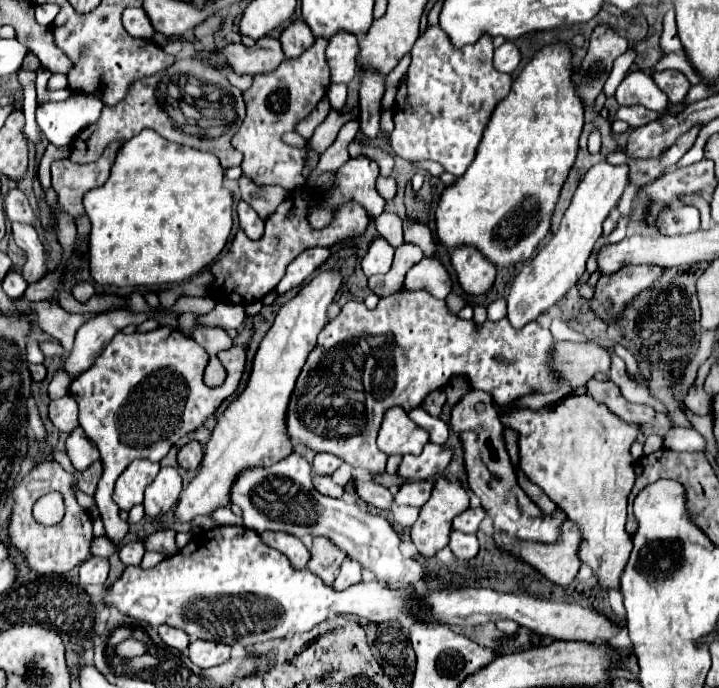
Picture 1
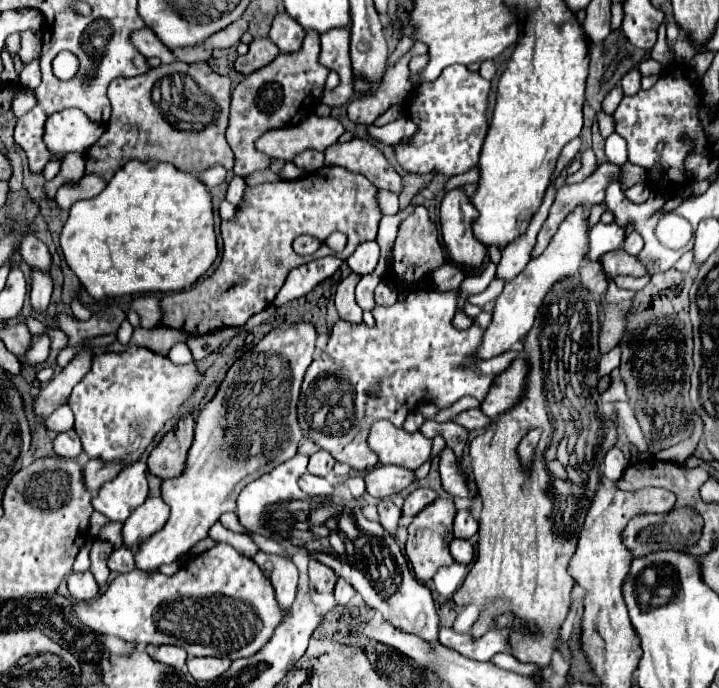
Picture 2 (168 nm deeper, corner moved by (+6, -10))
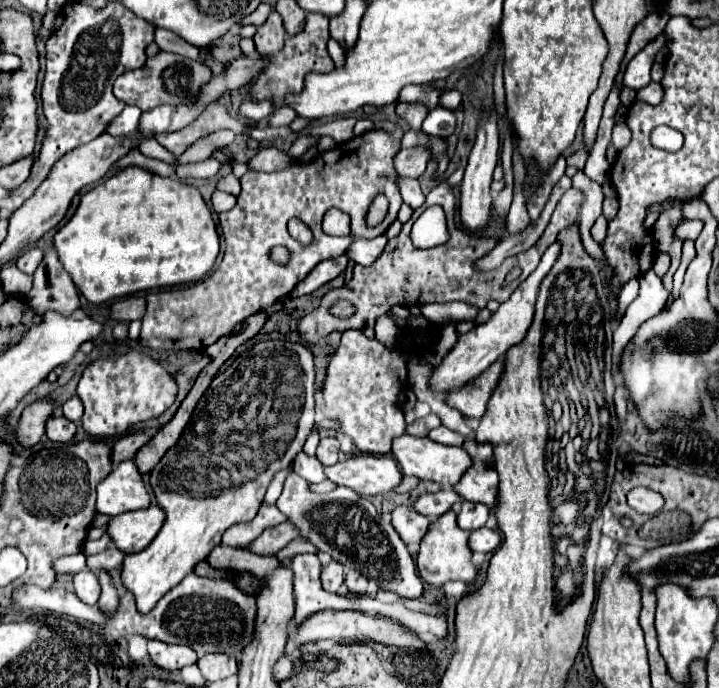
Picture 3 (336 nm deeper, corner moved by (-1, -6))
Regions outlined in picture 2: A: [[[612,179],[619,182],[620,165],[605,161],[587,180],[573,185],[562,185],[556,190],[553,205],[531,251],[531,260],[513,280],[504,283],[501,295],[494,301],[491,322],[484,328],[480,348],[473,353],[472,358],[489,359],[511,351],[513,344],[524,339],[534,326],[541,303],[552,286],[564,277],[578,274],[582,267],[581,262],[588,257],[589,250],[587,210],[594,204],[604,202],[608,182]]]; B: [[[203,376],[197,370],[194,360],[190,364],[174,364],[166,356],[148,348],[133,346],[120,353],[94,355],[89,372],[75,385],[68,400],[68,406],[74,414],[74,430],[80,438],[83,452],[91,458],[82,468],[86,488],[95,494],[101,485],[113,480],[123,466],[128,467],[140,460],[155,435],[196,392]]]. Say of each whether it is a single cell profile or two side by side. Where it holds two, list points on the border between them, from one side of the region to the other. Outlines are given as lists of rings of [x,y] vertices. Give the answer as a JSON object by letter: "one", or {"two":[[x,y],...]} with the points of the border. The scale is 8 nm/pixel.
{"A":{"two":[[586,210],[579,206],[570,212],[560,222],[542,252],[531,259]]},"B":{"two":[[91,459],[100,458],[105,462],[119,461],[123,465]]}}

